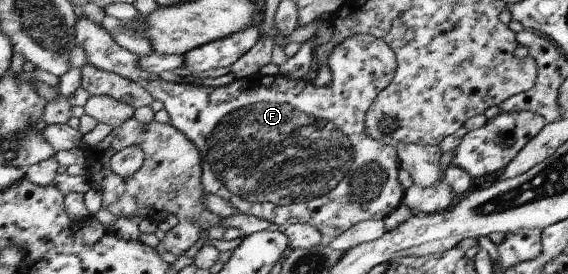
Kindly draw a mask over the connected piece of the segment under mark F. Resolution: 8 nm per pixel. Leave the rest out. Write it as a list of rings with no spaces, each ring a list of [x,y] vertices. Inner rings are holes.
[[[80,16],[75,20],[73,25],[73,36],[75,45],[80,45],[85,53],[85,59],[88,64],[93,65],[96,69],[104,70],[120,77],[132,80],[140,84],[153,99],[158,99],[162,102],[163,109],[169,115],[168,123],[175,127],[179,132],[184,134],[186,139],[189,139],[198,150],[201,159],[201,174],[200,183],[205,193],[214,194],[218,197],[229,201],[238,213],[254,215],[258,219],[266,219],[268,223],[278,225],[292,224],[308,224],[316,228],[322,237],[322,242],[328,245],[338,234],[345,232],[350,226],[363,222],[364,220],[382,220],[384,217],[394,211],[402,201],[404,189],[400,186],[396,175],[398,175],[399,163],[395,148],[391,145],[383,144],[381,141],[376,141],[365,134],[363,126],[363,117],[370,103],[377,93],[380,93],[386,85],[392,81],[396,62],[394,52],[391,51],[382,40],[370,34],[354,34],[346,39],[343,39],[335,48],[330,48],[326,58],[326,65],[330,72],[329,84],[325,86],[315,86],[306,81],[306,79],[287,78],[276,74],[273,76],[265,76],[261,73],[254,73],[246,78],[236,78],[231,83],[217,88],[193,86],[192,84],[180,84],[165,82],[157,78],[156,74],[149,74],[142,71],[138,67],[137,55],[129,52],[127,49],[120,47],[109,34],[109,31],[102,25],[96,24],[86,16]]]

